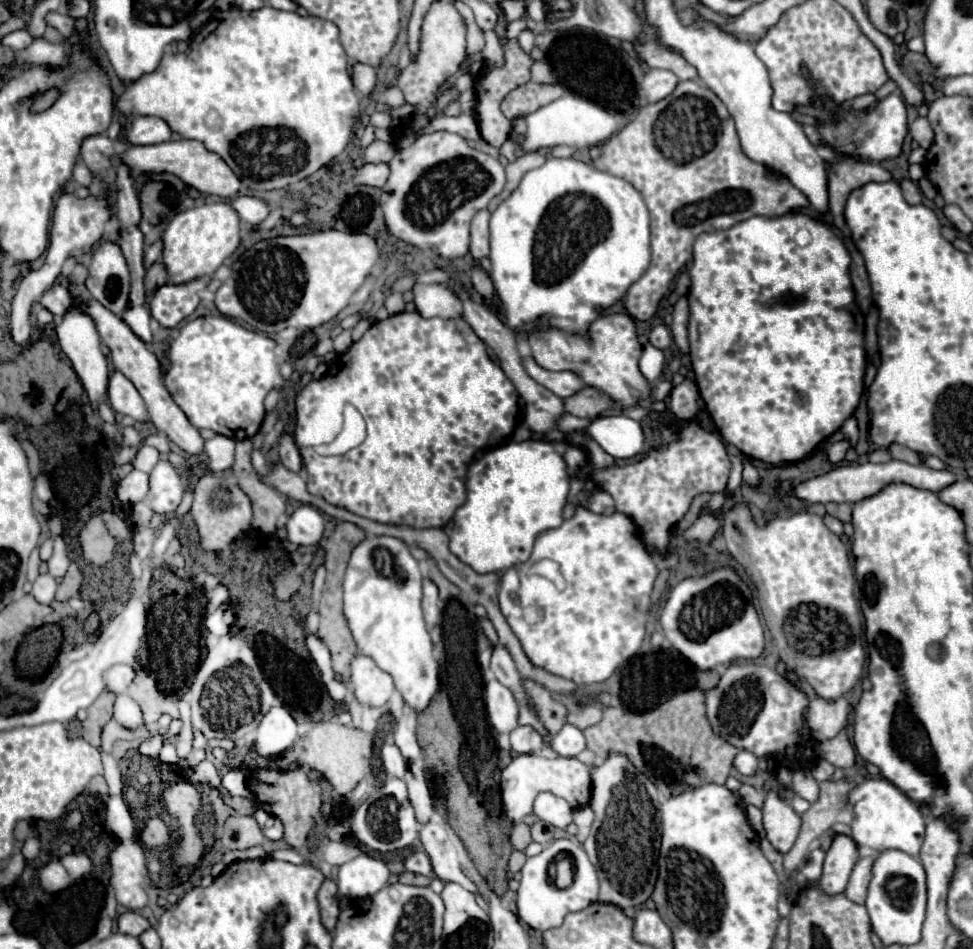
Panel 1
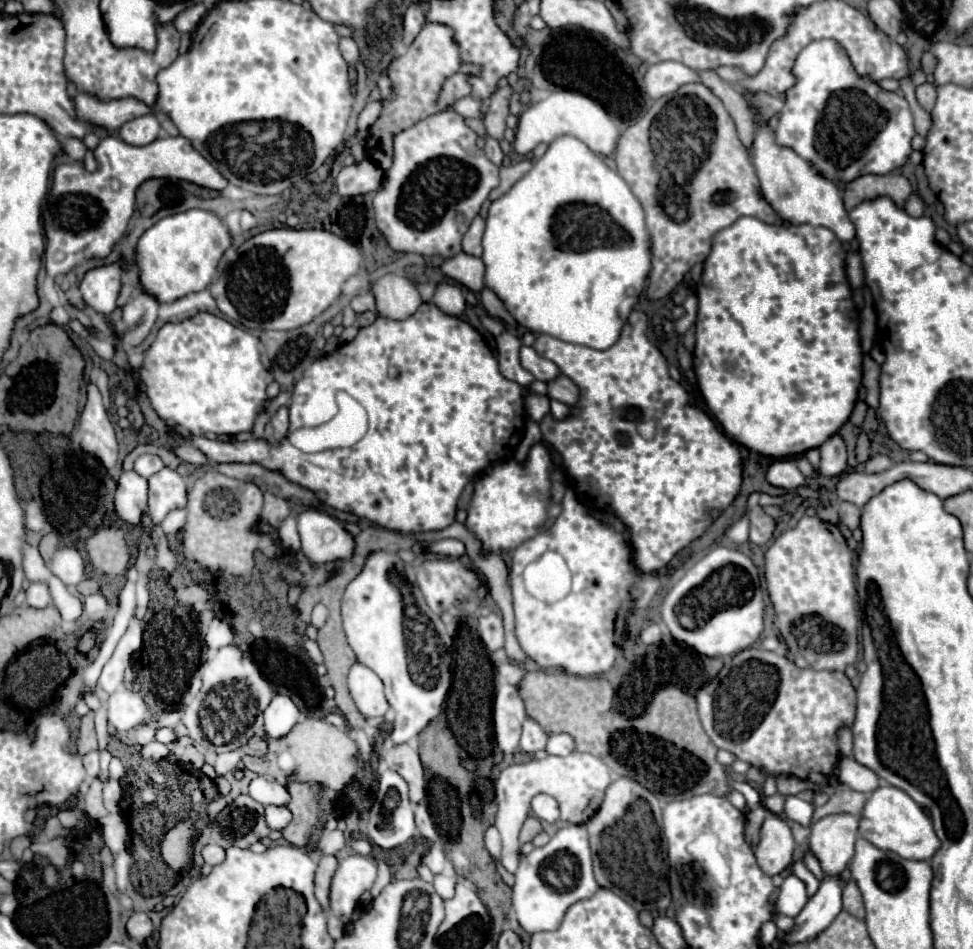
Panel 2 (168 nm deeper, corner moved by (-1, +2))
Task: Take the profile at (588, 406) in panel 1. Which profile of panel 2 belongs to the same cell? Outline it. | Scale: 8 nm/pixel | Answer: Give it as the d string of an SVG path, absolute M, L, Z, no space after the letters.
M560 374L556 380L548 382L548 398L564 402L568 406L576 406L580 394L578 394L578 386L574 386L574 382L570 378L566 378L564 374Z

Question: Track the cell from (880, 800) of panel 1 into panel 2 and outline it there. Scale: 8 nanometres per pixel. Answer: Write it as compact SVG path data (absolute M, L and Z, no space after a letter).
M884 784L876 788L868 796L862 816L864 818L860 820L858 836L866 838L870 844L878 846L880 850L890 850L910 860L930 860L934 852L940 848L940 840L934 834L932 820L904 790L898 790L896 786Z

